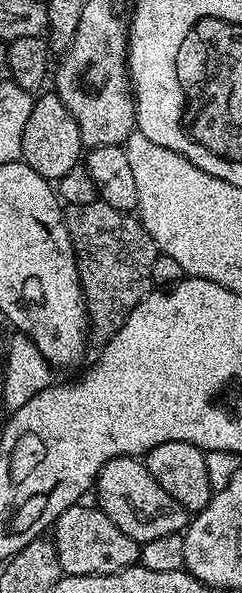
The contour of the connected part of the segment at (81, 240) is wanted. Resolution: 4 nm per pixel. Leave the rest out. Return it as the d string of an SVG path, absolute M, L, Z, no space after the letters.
M103 201L66 205L64 216L74 248L82 300L86 302L88 331L93 340L105 343L151 292L152 263L159 254L158 244L137 216L116 211L116 207L108 207Z

